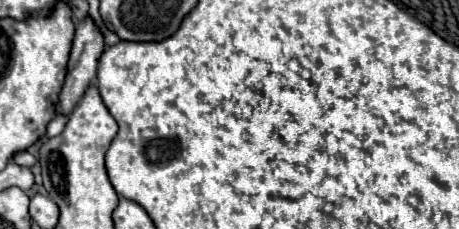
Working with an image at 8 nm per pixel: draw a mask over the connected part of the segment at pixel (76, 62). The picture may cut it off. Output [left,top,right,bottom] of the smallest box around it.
[58,16,106,114]

